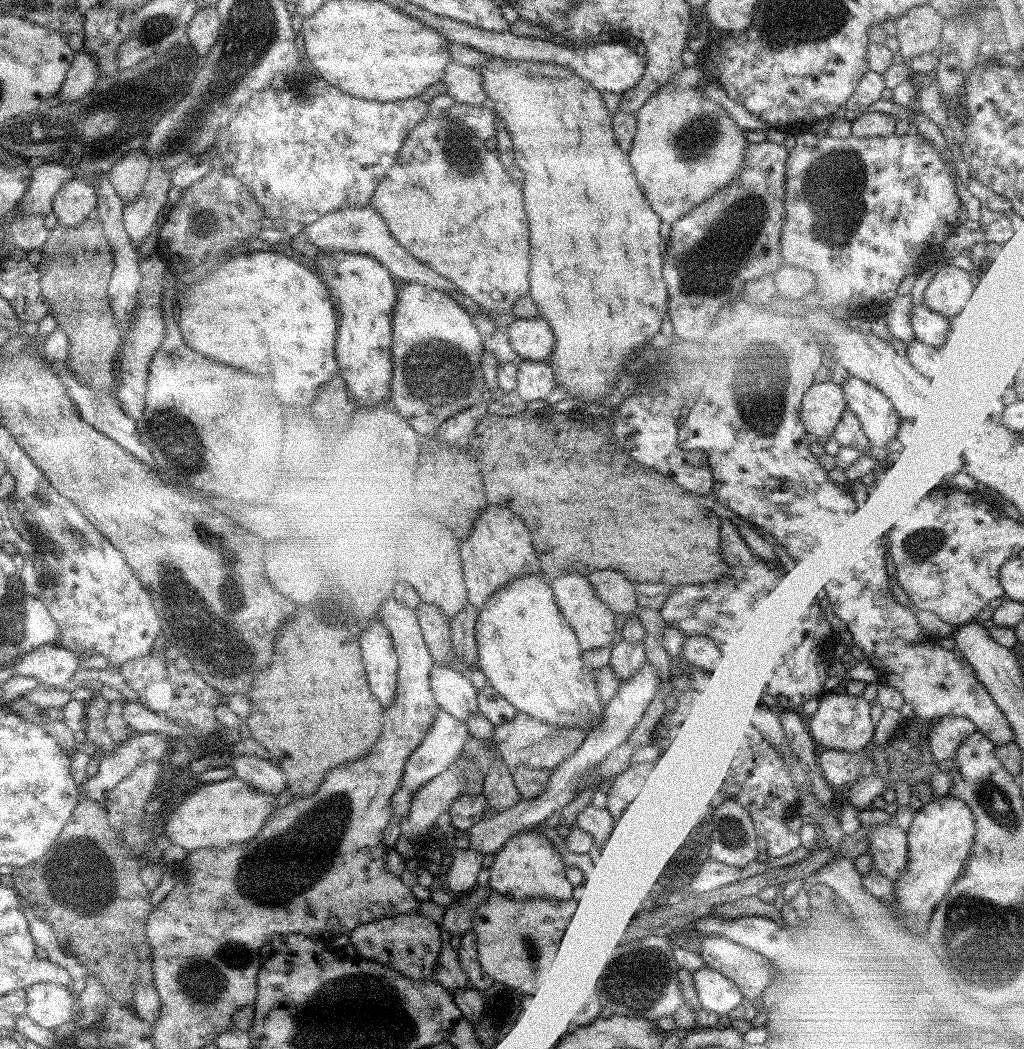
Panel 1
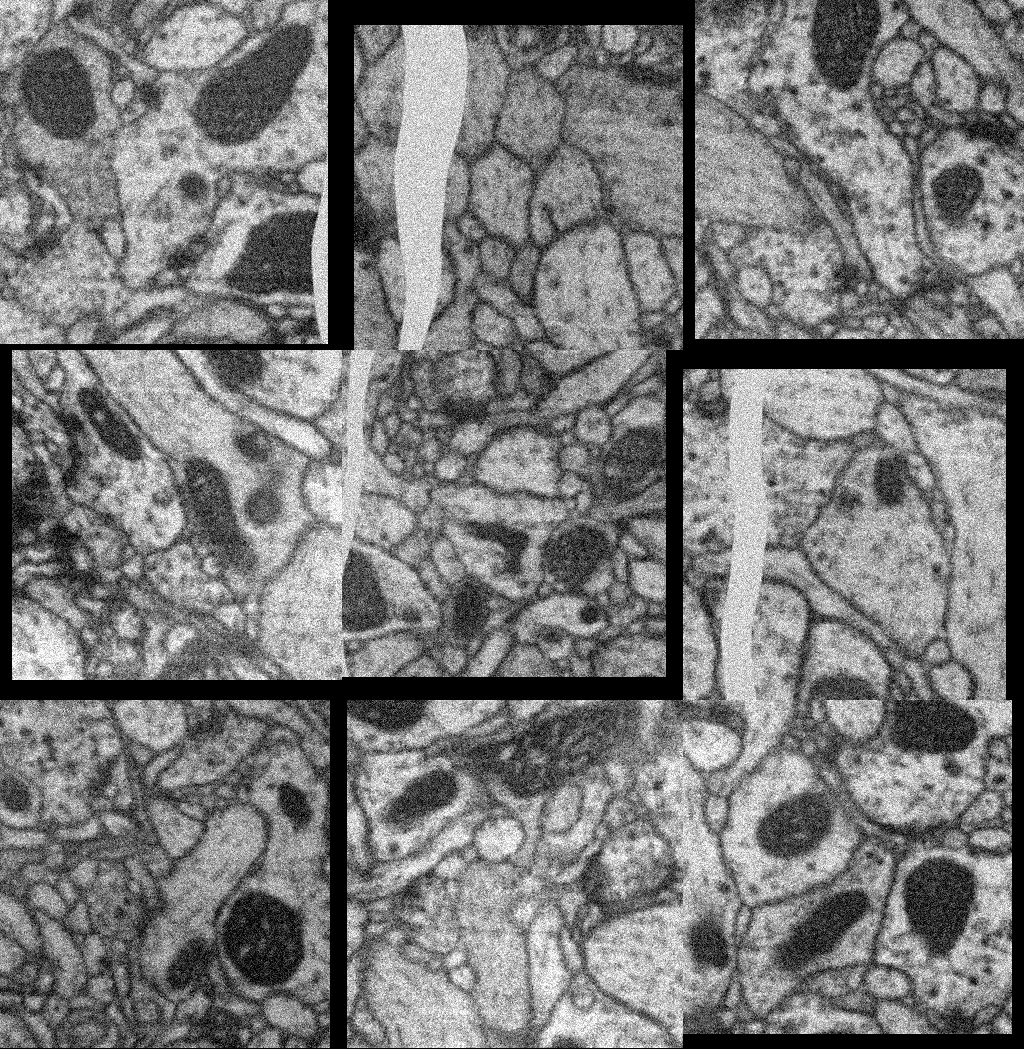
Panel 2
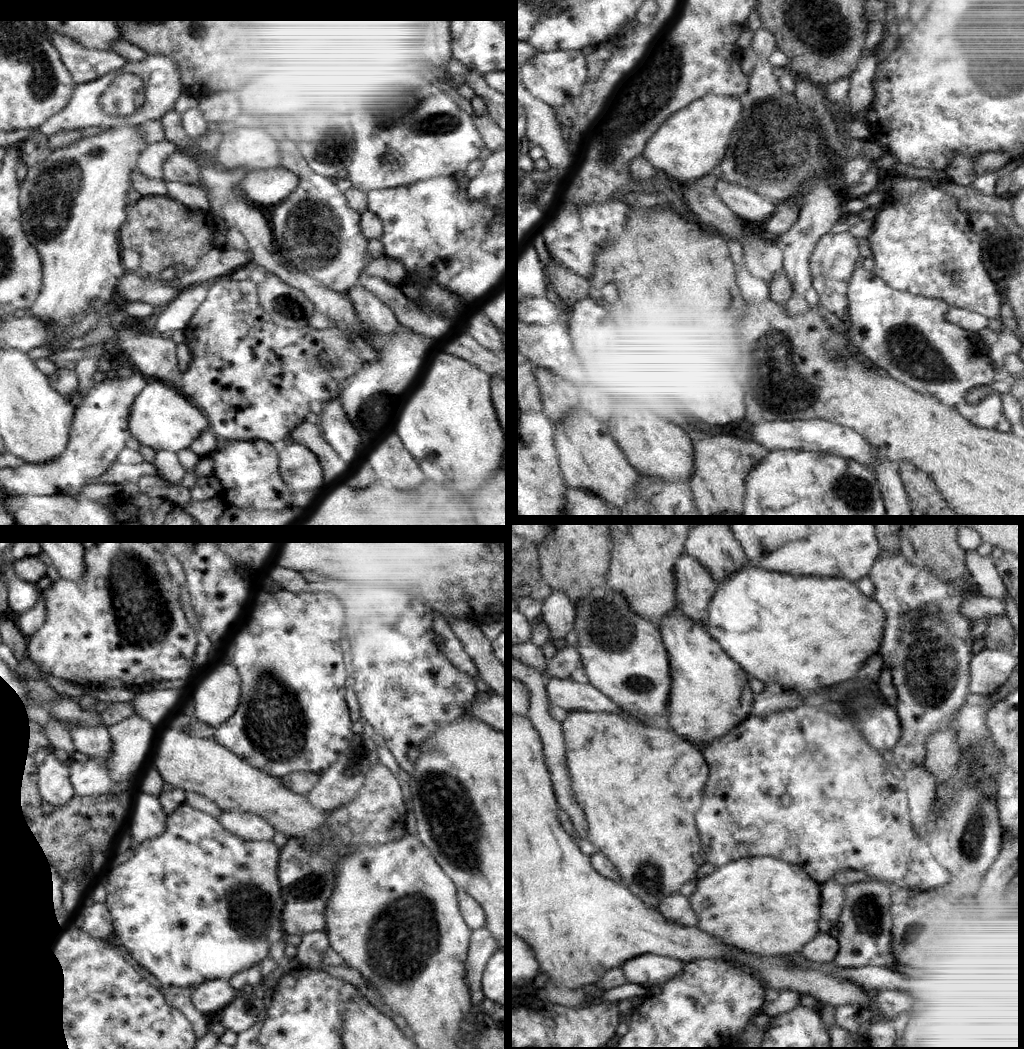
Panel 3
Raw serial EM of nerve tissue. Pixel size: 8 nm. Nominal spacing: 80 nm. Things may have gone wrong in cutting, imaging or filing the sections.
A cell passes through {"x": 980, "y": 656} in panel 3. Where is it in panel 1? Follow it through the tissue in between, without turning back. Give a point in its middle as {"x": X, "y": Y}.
{"x": 77, "y": 200}

